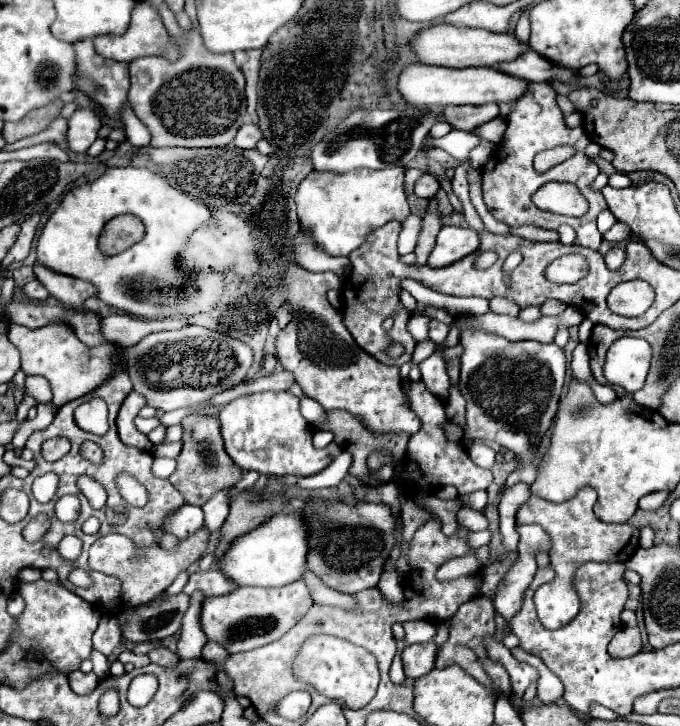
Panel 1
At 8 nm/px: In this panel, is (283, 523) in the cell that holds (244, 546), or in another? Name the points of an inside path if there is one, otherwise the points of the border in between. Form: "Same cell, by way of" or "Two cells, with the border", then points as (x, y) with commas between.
Same cell, by way of (265, 544)

